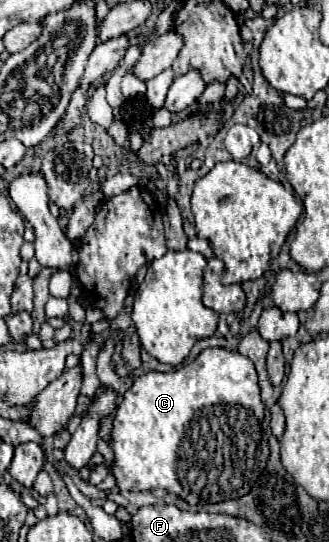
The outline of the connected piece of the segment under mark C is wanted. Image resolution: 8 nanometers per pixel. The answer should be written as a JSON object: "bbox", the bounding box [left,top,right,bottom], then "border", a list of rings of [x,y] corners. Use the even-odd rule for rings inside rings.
{"bbox":[109,347,269,505],"border":[[[209,347],[181,369],[169,373],[151,371],[137,377],[117,405],[109,437],[109,447],[115,453],[113,475],[117,487],[121,491],[167,489],[183,497],[189,505],[243,497],[265,471],[269,457],[267,437],[261,427],[263,411],[265,405],[259,397],[255,365],[237,351]]]}

